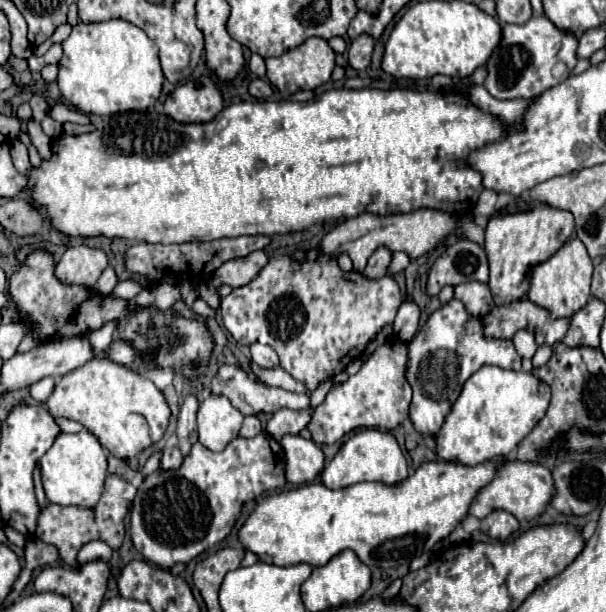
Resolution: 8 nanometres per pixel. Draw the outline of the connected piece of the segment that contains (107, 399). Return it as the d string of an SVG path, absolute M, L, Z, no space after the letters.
M92 359L86 365L82 365L80 369L66 373L56 383L52 395L48 397L46 409L54 417L66 417L66 419L82 423L88 431L92 431L98 437L102 447L106 447L114 457L120 457L120 459L130 459L130 457L138 455L140 451L148 449L152 443L160 441L164 437L164 431L166 431L168 419L170 419L170 407L168 407L162 391L146 375L140 375L138 371L134 371L126 365L114 363L110 359Z

